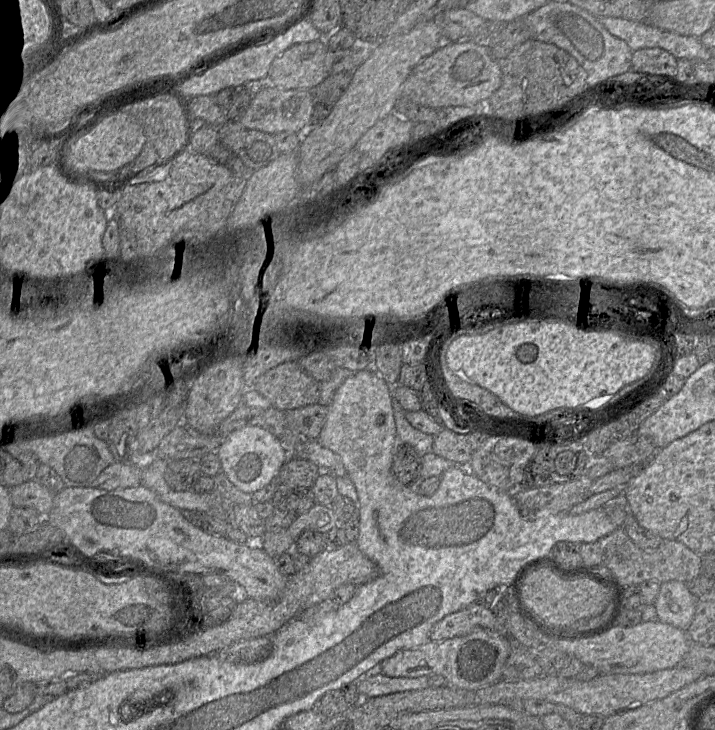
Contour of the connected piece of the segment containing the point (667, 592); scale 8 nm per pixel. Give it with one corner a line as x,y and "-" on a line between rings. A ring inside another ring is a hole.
684,582
662,583
654,603
658,620
687,631
695,616
697,599

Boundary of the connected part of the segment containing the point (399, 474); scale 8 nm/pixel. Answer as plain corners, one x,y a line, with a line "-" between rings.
397,443
393,451
391,471
404,486
415,488
423,480
421,477
421,456
409,444

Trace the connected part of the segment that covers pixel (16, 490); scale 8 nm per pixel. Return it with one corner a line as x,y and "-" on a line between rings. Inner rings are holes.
35,479
13,486
9,491
14,507
32,508
43,517
47,517
53,507
55,493

